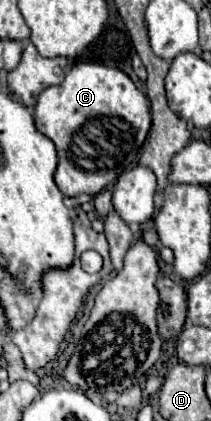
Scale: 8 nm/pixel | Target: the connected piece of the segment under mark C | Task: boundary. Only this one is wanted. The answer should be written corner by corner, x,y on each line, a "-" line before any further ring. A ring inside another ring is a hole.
78,62
66,74
62,84
50,86
40,92
34,110
34,122
36,128
56,144
60,158
56,170
56,184
60,192
64,196
98,194
138,160
138,152
150,130
150,108
146,96
122,70
108,68
104,64

